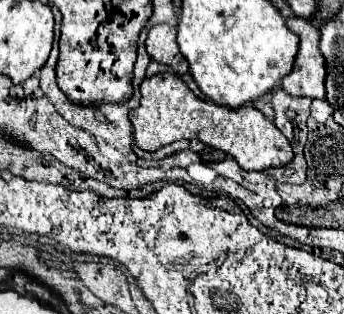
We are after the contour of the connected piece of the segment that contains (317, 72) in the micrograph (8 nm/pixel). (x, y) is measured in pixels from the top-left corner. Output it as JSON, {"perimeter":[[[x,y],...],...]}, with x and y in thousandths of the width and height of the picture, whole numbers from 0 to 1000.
{"perimeter":[[[855,51],[831,64],[831,83],[866,108],[872,146],[855,191],[849,229],[820,248],[814,280],[849,306],[895,306],[895,312],[942,312],[942,255],[948,255],[948,204],[924,153],[930,102],[890,64]]]}

